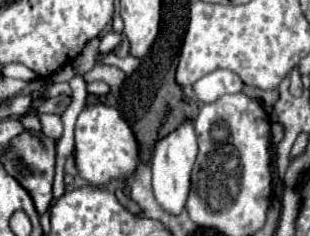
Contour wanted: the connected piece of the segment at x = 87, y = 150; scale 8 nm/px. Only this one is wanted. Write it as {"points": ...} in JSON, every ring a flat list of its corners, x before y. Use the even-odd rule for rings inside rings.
{"points":[[105,104,85,106,75,124,75,150,73,150,75,168,81,178,89,184,101,186,115,178,131,176,139,166,139,146,121,114]]}

